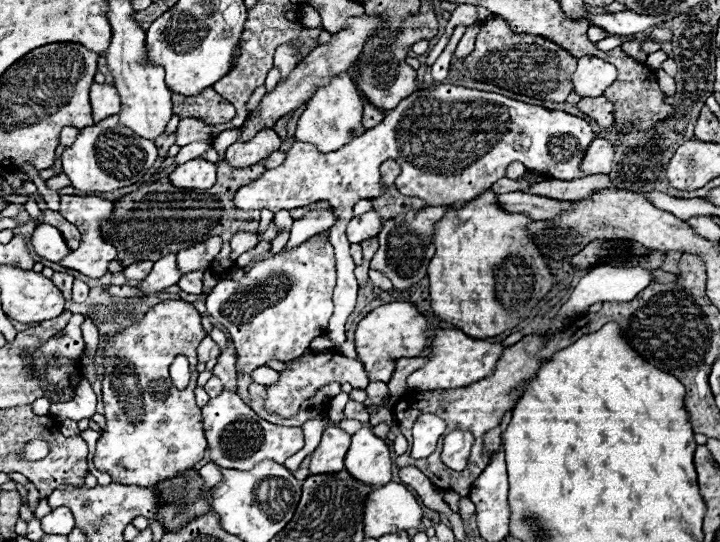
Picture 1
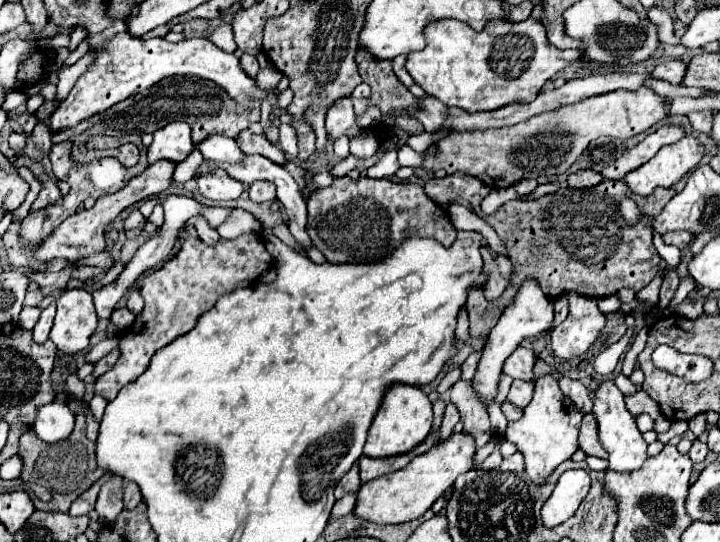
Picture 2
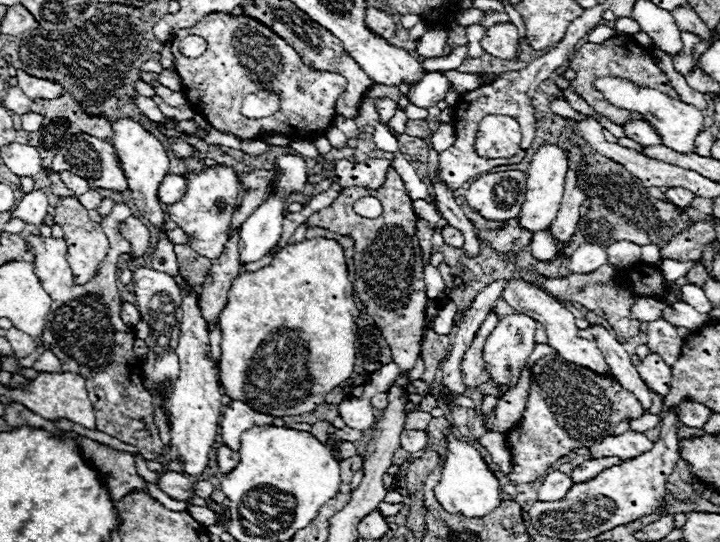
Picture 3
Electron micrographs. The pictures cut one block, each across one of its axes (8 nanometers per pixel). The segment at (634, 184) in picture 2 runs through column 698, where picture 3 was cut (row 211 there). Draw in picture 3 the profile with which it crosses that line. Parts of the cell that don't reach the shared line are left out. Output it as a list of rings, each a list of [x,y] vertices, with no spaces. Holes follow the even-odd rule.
[[[118,116],[112,122],[112,128],[114,128],[112,144],[116,148],[118,160],[122,162],[122,170],[128,178],[128,188],[132,192],[132,200],[144,218],[148,218],[152,224],[160,226],[164,222],[164,212],[160,210],[160,200],[156,196],[156,190],[158,190],[158,184],[162,182],[162,178],[166,176],[168,154],[166,154],[162,142],[130,116]]]

